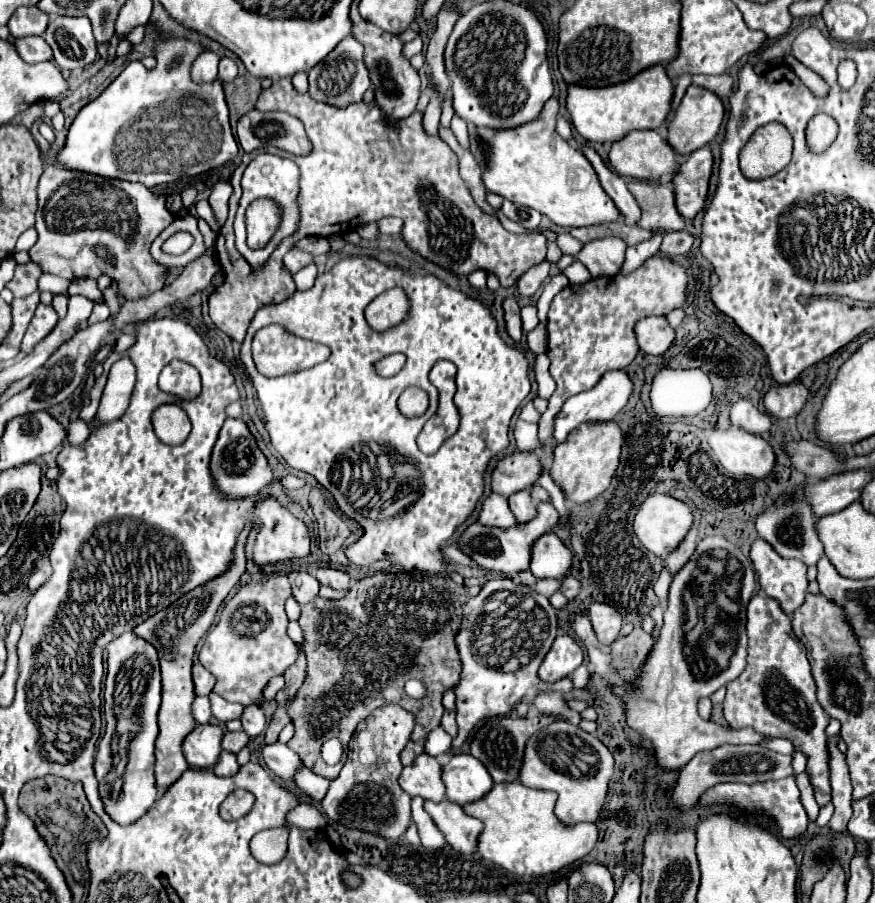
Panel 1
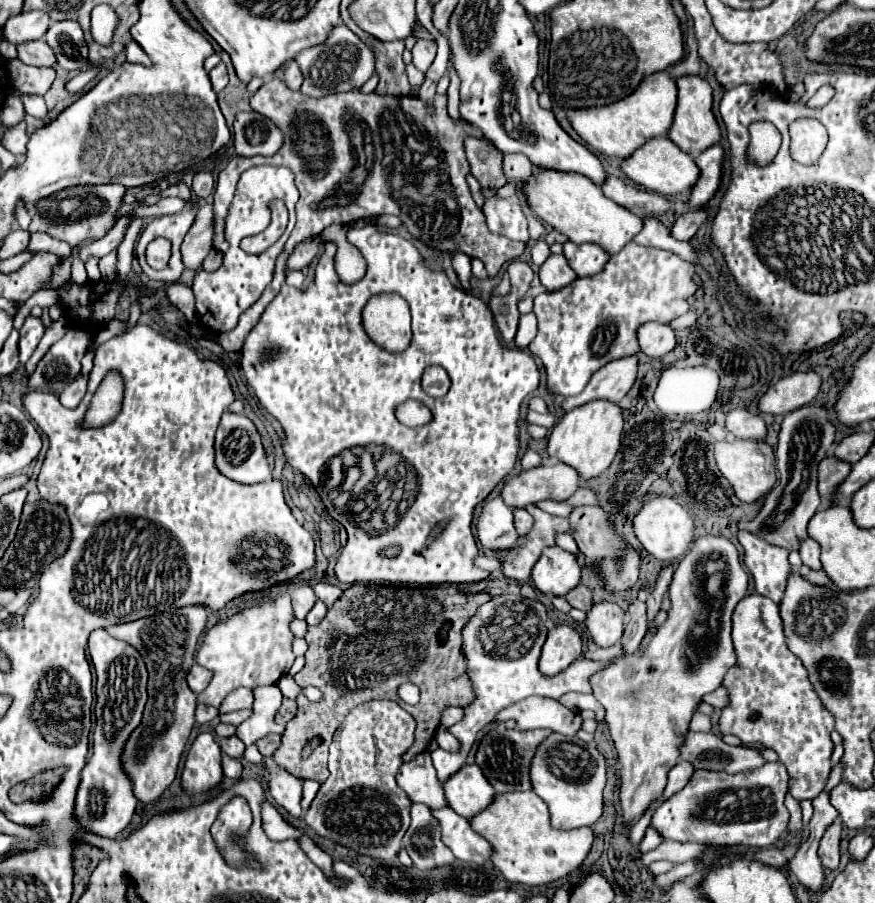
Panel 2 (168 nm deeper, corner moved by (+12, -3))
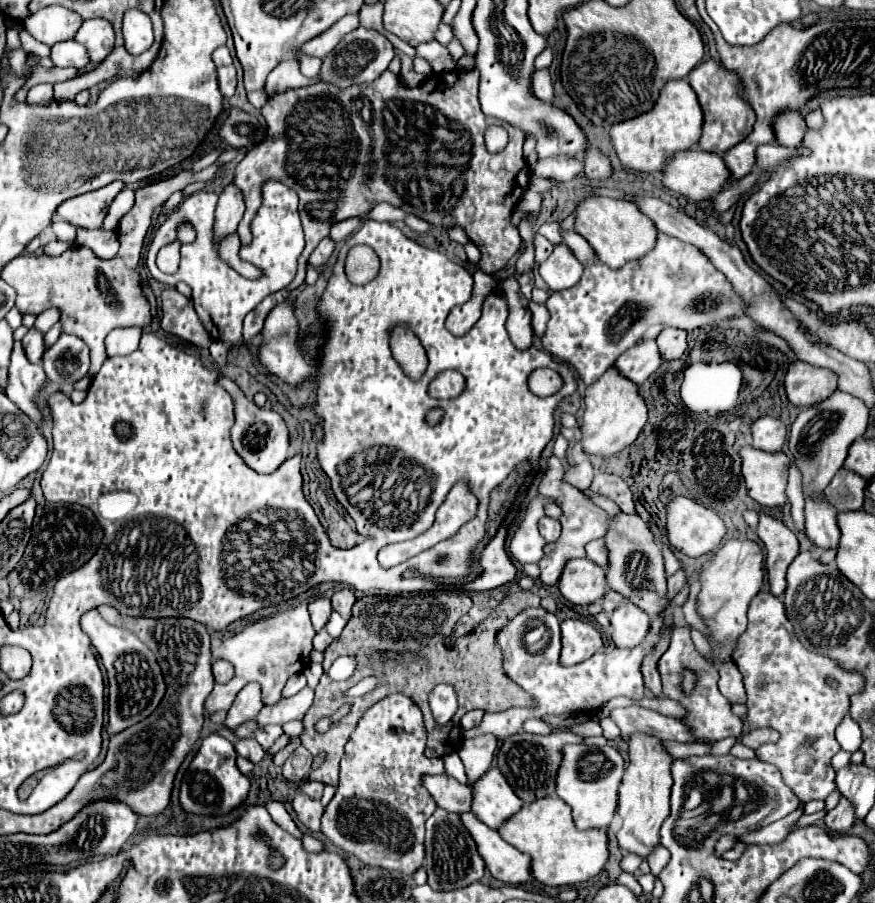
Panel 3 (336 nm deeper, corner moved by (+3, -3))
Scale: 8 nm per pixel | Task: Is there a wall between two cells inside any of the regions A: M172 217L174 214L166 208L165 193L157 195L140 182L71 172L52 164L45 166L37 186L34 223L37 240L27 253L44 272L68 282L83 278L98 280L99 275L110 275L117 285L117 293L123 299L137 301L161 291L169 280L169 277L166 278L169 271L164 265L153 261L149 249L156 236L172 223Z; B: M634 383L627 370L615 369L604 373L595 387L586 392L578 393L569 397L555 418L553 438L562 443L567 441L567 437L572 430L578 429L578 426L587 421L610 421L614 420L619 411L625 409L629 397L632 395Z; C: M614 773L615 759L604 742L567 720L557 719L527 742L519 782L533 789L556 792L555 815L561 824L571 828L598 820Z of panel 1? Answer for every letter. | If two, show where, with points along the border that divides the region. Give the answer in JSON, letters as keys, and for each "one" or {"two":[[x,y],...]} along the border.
{"A":"one","B":"one","C":"one"}

